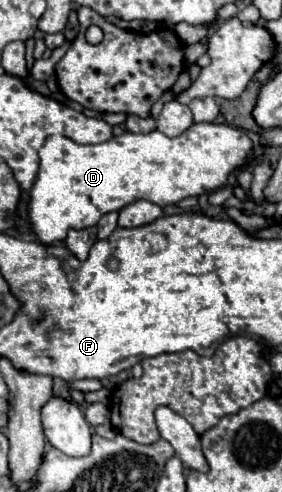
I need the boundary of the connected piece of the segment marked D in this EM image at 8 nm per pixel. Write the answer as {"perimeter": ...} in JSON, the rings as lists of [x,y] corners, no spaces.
{"perimeter":[[[192,124],[176,138],[162,132],[124,132],[90,146],[76,144],[64,136],[50,136],[38,154],[38,176],[28,192],[28,222],[32,234],[50,246],[66,240],[70,228],[96,226],[102,214],[120,210],[130,202],[148,200],[168,206],[224,186],[230,172],[250,160],[252,140],[244,130],[232,126]]]}

